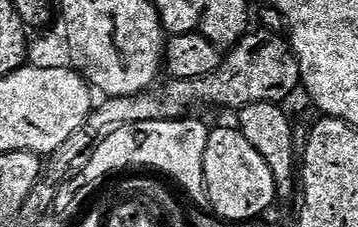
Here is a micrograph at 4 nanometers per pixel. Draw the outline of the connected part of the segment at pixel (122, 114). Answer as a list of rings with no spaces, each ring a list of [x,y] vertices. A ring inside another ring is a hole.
[[[264,30],[249,31],[234,48],[228,49],[215,74],[190,80],[170,79],[168,83],[162,83],[150,91],[134,96],[111,96],[102,99],[88,116],[87,122],[46,159],[42,177],[36,186],[53,188],[53,193],[57,194],[73,172],[86,164],[99,141],[111,138],[115,130],[132,128],[135,122],[171,120],[188,113],[185,112],[188,108],[197,108],[200,104],[218,104],[221,108],[240,110],[255,102],[285,102],[296,88],[298,91],[302,87],[299,62],[290,41],[284,35]]]

